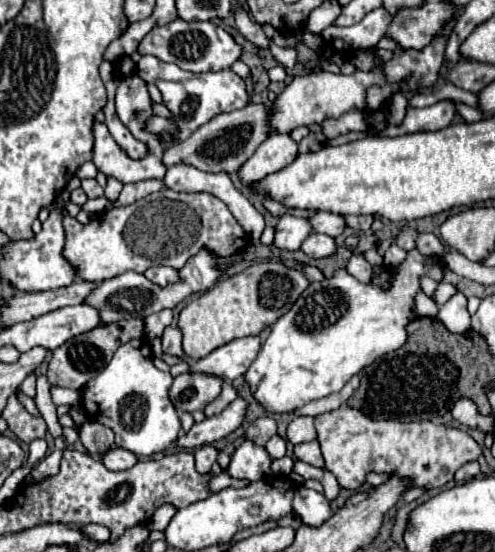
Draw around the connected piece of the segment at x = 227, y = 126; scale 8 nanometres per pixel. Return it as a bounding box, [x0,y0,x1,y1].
[162,104,270,172]

